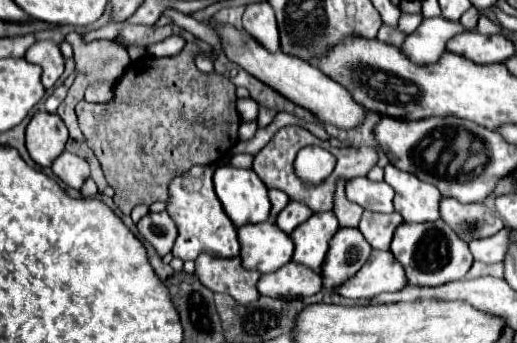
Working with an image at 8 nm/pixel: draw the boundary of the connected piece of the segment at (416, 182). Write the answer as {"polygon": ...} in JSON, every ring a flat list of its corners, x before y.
{"polygon":[[390,163,384,167,384,171,384,181,396,191,394,209,404,217,404,221,426,223,440,219,438,205,442,195,434,185,424,183,416,175,404,173]]}

